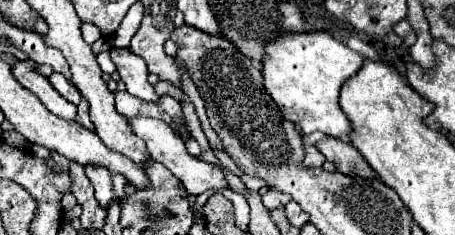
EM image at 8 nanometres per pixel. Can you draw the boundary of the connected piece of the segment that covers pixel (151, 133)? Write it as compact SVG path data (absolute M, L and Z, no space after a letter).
M138 116L138 118L130 120L130 126L132 126L134 134L140 136L146 142L152 160L164 164L180 182L184 182L188 194L198 196L198 194L202 194L206 190L224 190L224 188L230 188L228 182L226 182L226 178L220 172L220 166L218 164L208 164L204 160L198 160L198 158L190 156L188 150L186 150L186 146L184 146L184 140L180 140L180 136L176 136L176 132L168 124L164 124L162 120Z

